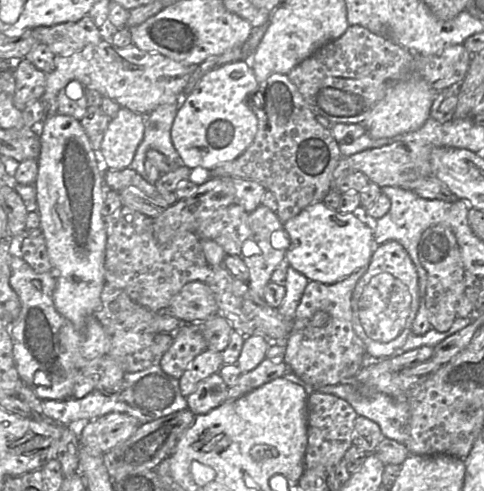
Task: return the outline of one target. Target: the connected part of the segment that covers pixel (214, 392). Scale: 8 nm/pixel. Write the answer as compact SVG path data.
M219 373L209 376L187 397L188 409L195 416L207 414L227 401L228 387Z

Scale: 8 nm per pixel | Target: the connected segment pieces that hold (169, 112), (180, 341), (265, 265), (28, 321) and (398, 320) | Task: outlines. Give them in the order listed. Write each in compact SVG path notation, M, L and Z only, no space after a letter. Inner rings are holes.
M180 103L161 104L145 116L144 134L139 144L130 168L137 171L146 180L145 159L149 149L163 153L172 163L172 170L185 165L171 139L171 128L180 109Z
M182 324L158 364L167 375L179 380L189 364L206 349L207 342L197 328Z
M262 203L254 211L249 212L248 224L252 235L242 245L243 261L249 268L248 286L263 298L273 271L285 258L288 249L275 249L271 244L272 233L283 230L284 226L276 212Z
M11 255L10 259L10 286L18 295L20 311L17 318L11 323L11 339L13 356L18 375L22 382L30 387L41 400L65 400L72 397L74 377L80 373L85 361L109 355L110 339L102 324L95 316L88 319L84 331L78 331L73 324L63 317L55 308L53 293L56 287L56 278L53 271L38 273L19 255ZM36 371L44 371L51 380L50 386L35 384Z
M397 241L375 246L368 268L358 280L351 300L352 324L363 341L370 360L394 356L412 333L412 324L419 309L418 274L409 254Z

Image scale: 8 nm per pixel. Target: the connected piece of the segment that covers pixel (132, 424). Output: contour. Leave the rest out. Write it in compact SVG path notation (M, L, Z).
M109 413L90 420L79 431L80 445L107 452L127 440L143 424L127 414Z

